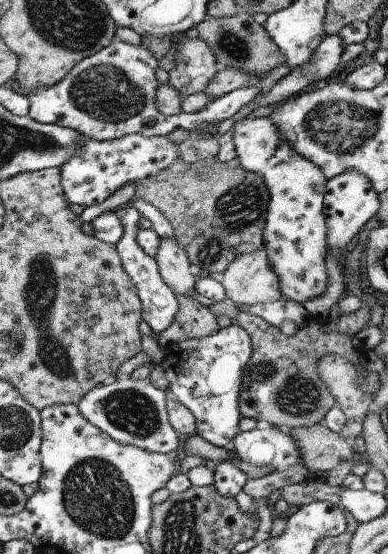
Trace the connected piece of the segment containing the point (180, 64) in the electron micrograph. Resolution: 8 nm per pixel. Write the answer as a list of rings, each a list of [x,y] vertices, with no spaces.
[[[173,35],[174,67],[167,71],[168,86],[181,98],[203,92],[205,85],[220,70],[211,49],[196,36]]]

